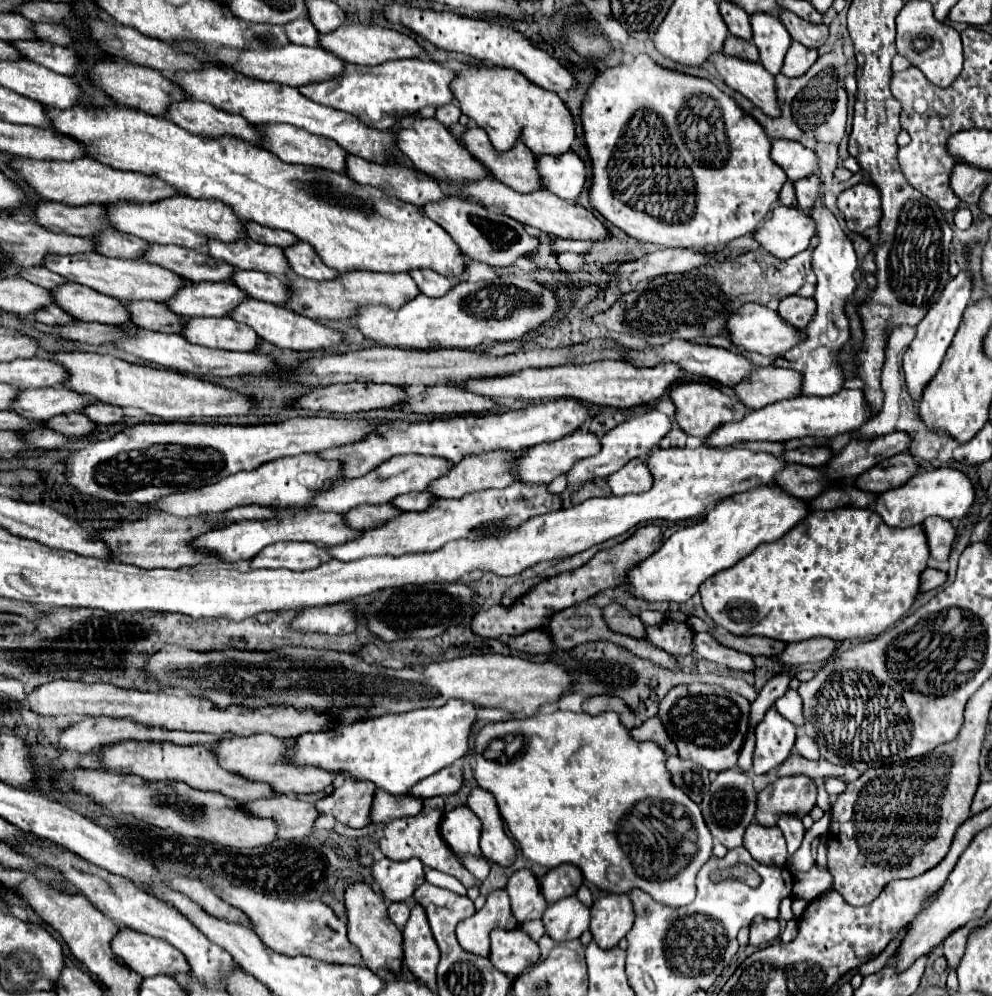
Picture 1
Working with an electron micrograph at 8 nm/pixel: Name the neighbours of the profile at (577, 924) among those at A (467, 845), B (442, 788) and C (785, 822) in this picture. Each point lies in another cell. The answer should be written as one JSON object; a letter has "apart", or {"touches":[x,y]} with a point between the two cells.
{"A":"apart","B":"apart","C":"apart"}

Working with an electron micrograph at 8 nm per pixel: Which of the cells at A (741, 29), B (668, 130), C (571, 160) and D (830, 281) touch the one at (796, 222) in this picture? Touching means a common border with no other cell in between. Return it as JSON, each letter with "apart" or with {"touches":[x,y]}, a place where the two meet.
{"A":"apart","B":{"touches":[765,219]},"C":"apart","D":{"touches":[813,222]}}

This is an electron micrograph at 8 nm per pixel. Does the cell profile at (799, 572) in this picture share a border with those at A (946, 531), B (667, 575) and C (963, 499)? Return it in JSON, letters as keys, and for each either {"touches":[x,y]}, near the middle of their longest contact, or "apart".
{"A":{"touches":[925,540]},"B":{"touches":[753,550]},"C":{"touches":[889,525]}}

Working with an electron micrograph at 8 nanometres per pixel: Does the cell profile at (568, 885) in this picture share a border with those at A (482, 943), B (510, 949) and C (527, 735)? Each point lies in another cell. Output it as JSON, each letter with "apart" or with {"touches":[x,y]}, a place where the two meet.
{"A":"apart","B":"apart","C":{"touches":[571,864]}}

